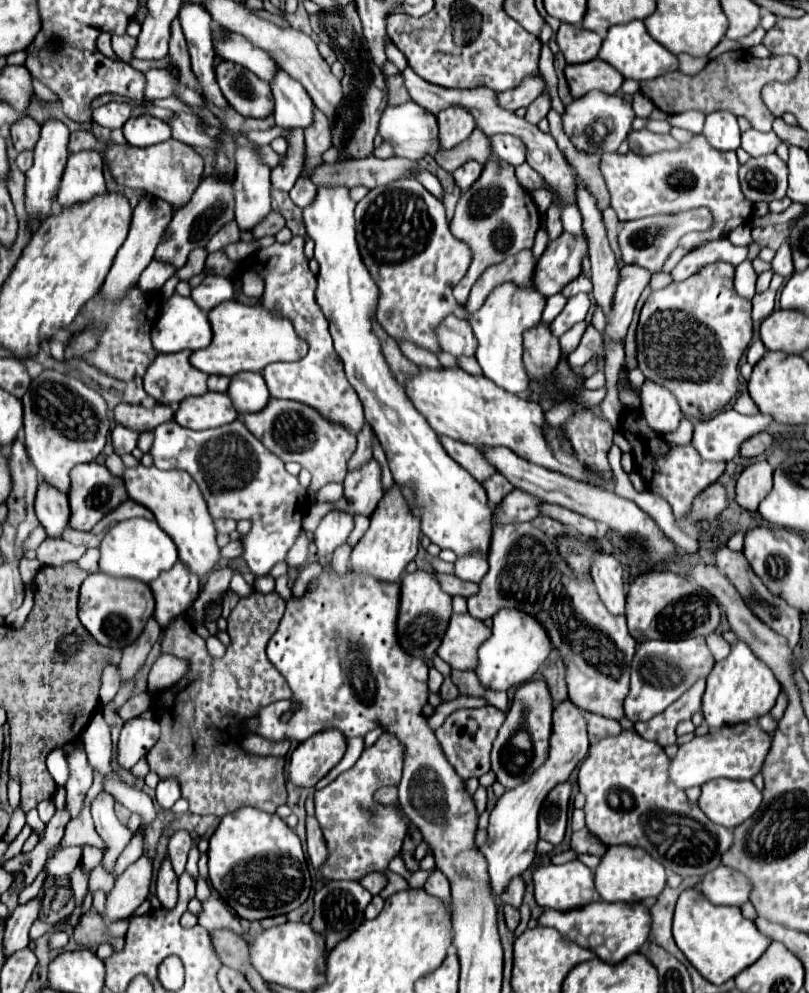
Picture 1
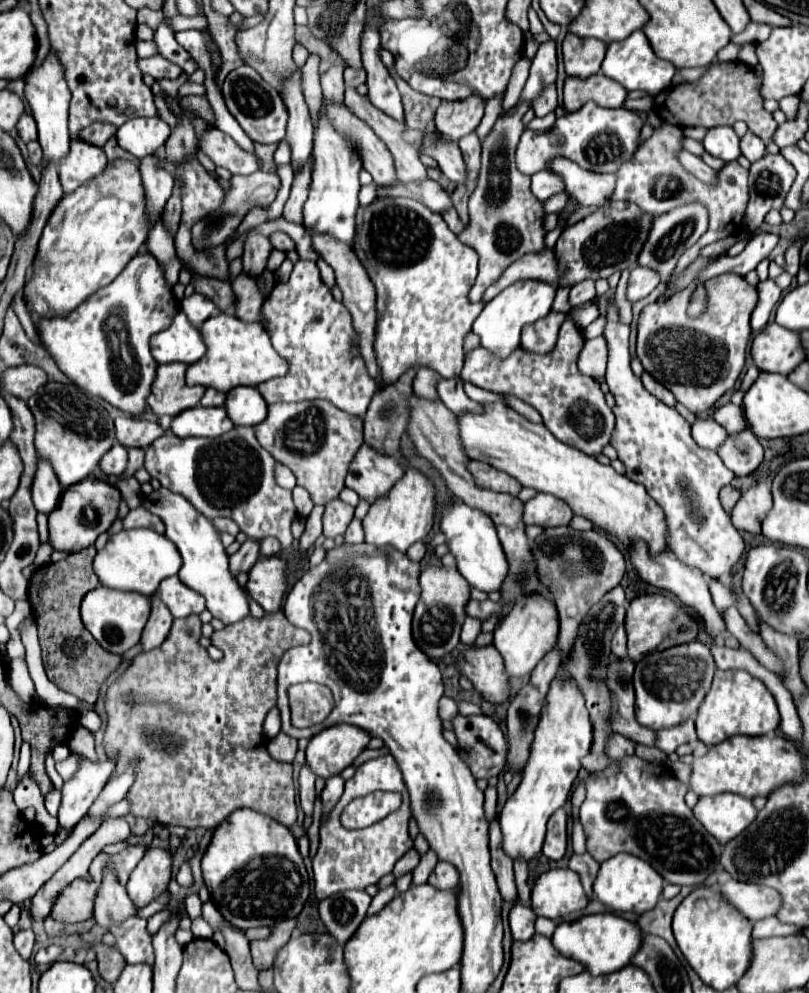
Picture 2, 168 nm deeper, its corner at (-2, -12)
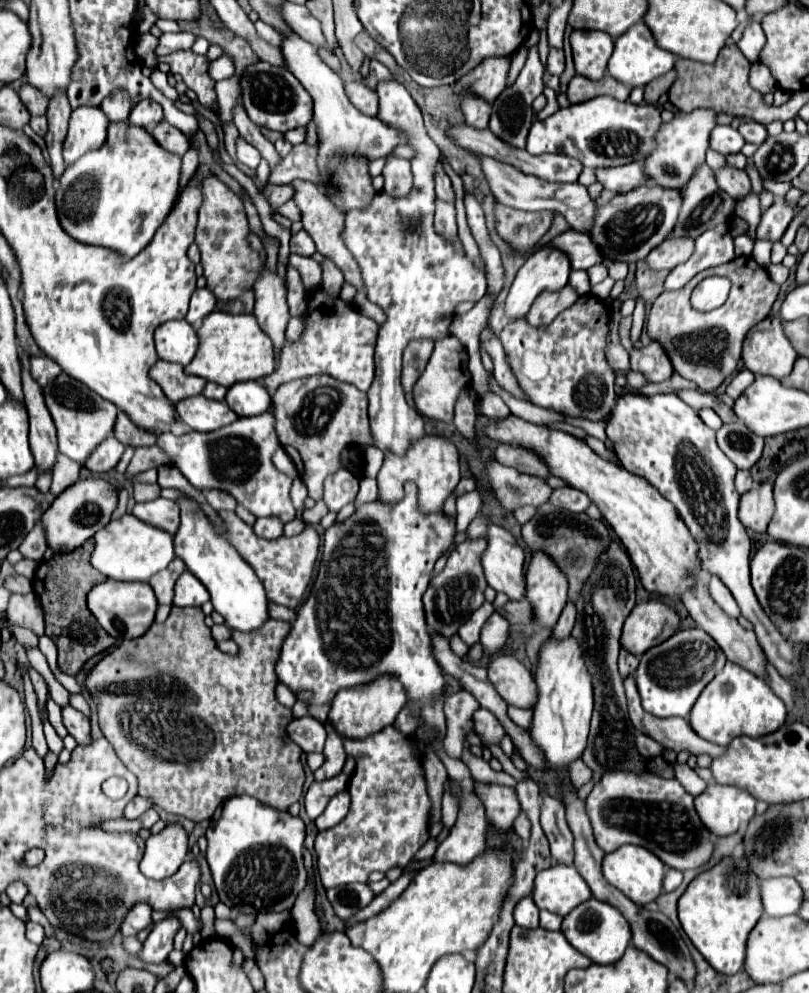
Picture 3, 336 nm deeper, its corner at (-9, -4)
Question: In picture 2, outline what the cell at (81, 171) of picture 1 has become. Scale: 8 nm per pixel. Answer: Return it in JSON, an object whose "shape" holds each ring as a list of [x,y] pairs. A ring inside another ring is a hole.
{"shape":[[[72,136],[70,144],[70,154],[60,162],[60,184],[64,194],[74,192],[84,180],[98,176],[106,166],[106,154],[102,148],[90,146],[78,136]]]}

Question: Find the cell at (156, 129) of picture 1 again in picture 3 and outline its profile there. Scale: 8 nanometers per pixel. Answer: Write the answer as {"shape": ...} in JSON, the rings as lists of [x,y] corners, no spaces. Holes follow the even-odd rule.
{"shape":[[[139,102],[137,108],[133,108],[129,114],[129,124],[141,126],[145,130],[151,130],[161,120],[163,120],[163,108],[157,102]]]}

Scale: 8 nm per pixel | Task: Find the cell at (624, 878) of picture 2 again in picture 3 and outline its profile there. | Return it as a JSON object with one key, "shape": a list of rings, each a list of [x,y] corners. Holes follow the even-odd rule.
{"shape":[[[625,844],[617,852],[605,854],[605,858],[603,858],[603,876],[611,886],[619,888],[629,900],[643,906],[647,902],[653,902],[661,894],[665,864],[661,860],[657,860],[655,854],[651,854],[649,850],[645,850],[641,846]]]}

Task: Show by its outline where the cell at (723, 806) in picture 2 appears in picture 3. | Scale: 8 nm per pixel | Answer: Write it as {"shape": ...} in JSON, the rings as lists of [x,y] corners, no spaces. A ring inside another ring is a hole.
{"shape":[[[709,784],[707,790],[695,798],[701,822],[705,822],[715,836],[735,834],[755,816],[755,804],[757,800],[749,792],[721,784]]]}

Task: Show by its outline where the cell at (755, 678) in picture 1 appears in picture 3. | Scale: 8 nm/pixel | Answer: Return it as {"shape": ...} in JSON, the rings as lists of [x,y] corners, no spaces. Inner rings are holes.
{"shape":[[[727,662],[725,668],[705,686],[699,700],[693,706],[693,714],[689,718],[689,724],[701,738],[727,746],[737,736],[765,736],[773,730],[777,730],[785,722],[787,710],[785,704],[775,692],[769,688],[769,684],[755,676],[753,672],[741,668],[739,664]]]}

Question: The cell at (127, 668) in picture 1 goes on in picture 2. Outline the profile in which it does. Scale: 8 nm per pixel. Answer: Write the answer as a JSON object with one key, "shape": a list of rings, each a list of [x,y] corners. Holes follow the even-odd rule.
{"shape":[[[152,594],[150,602],[152,602],[152,614],[150,614],[148,624],[146,624],[144,632],[142,632],[144,650],[152,650],[152,648],[160,646],[164,642],[164,638],[168,636],[172,620],[174,620],[170,616],[170,610],[166,608],[166,604],[158,598],[158,594]]]}

